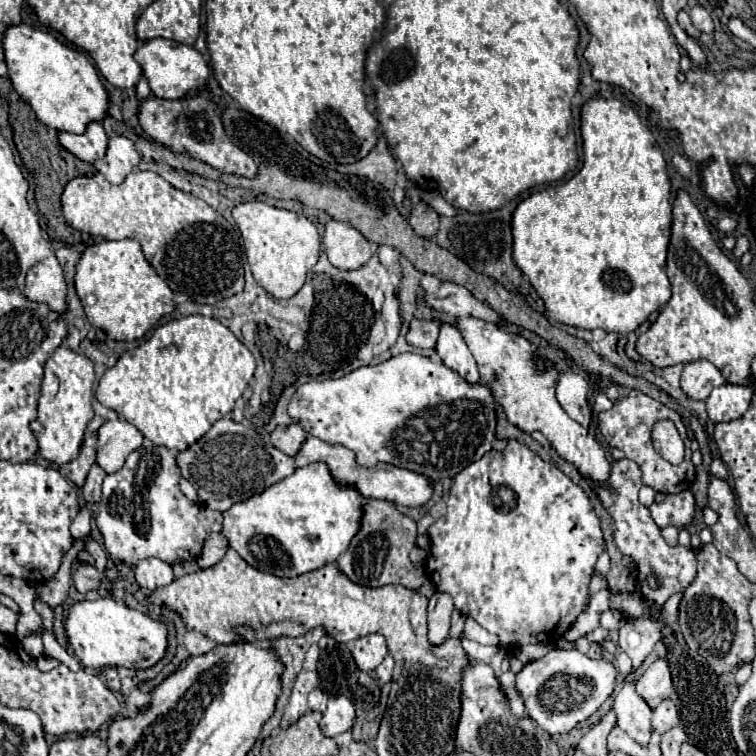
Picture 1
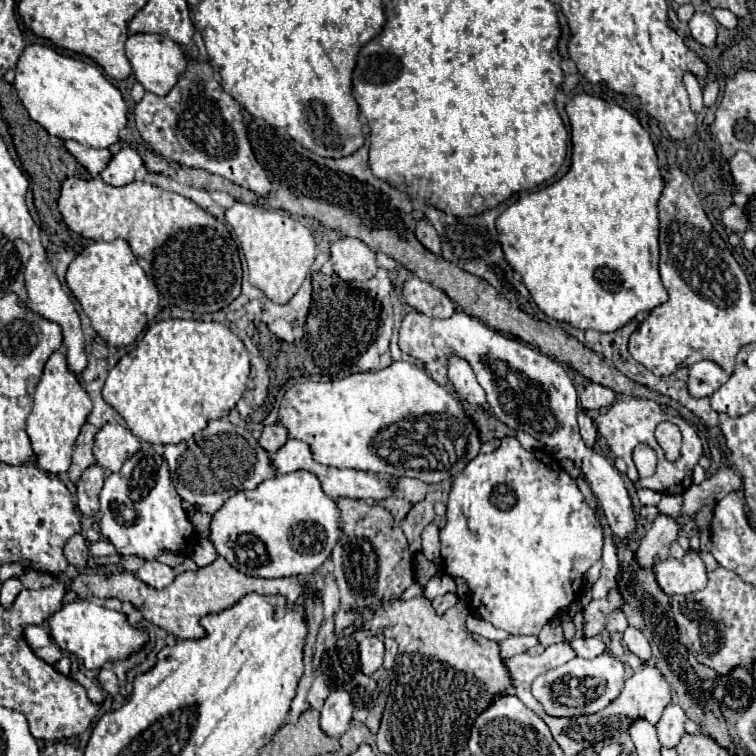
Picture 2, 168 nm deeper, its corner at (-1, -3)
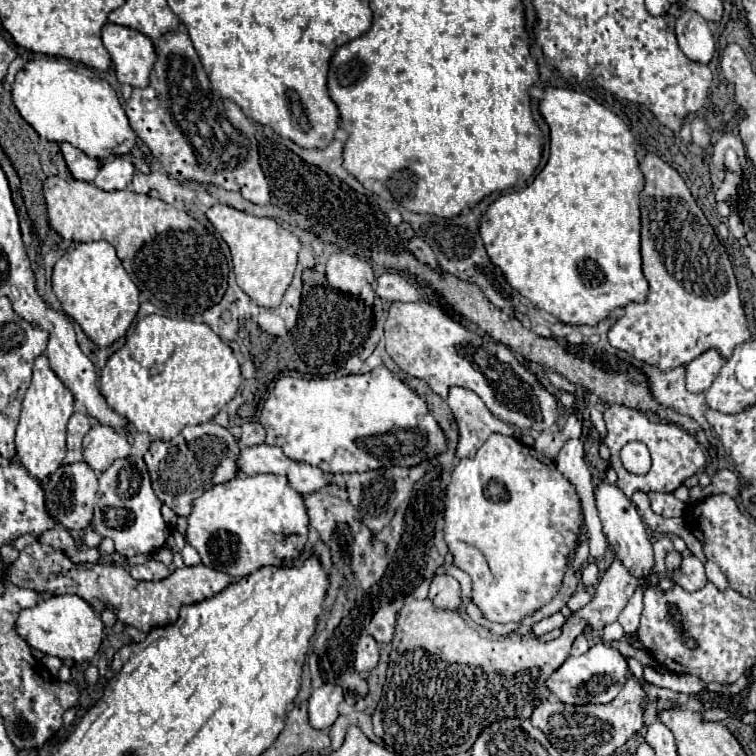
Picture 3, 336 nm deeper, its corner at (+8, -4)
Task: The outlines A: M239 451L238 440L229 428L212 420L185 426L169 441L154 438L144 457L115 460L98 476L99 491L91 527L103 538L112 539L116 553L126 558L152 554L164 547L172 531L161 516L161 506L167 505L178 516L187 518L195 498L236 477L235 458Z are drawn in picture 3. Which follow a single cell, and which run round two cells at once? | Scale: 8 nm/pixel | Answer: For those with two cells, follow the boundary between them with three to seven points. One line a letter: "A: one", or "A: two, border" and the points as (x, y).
A: two, border (142, 458), (146, 465), (152, 490), (162, 504)

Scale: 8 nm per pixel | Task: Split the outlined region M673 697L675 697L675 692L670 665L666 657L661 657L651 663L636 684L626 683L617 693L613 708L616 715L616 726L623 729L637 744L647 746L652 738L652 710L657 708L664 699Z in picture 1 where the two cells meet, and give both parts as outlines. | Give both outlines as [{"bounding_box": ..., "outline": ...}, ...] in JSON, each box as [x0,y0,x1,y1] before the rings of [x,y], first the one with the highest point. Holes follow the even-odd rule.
[{"bounding_box":[634,657,675,710],"outline":[[[666,657],[653,661],[634,686],[637,694],[652,710],[657,708],[664,699],[675,697],[670,665]]]},{"bounding_box":[613,683,653,746],"outline":[[[626,683],[619,690],[613,708],[616,726],[623,729],[637,744],[647,746],[652,738],[653,711],[635,691],[634,683]]]}]

